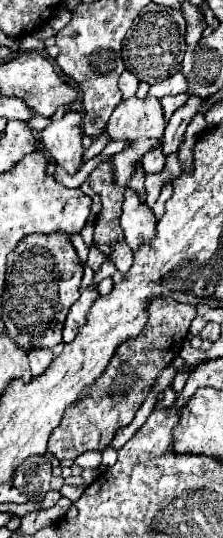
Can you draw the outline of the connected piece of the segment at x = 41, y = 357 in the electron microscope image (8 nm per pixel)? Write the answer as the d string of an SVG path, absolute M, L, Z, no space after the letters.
M34 350L28 354L30 358L30 368L32 368L32 376L38 378L44 374L44 370L50 366L50 362L54 360L52 350Z

